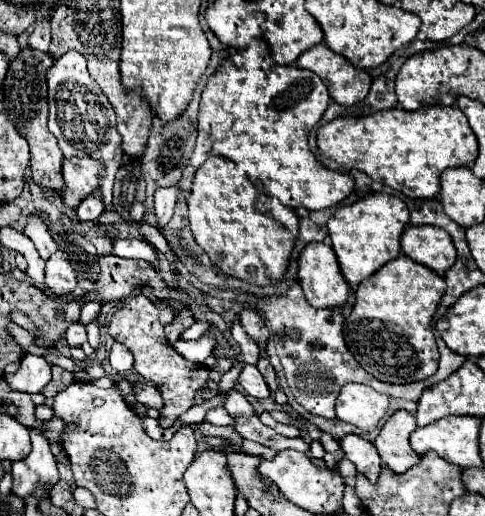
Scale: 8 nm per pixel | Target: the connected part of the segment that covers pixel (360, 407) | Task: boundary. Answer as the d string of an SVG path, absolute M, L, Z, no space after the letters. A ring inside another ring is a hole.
M345 384L337 396L337 418L369 432L389 408L389 396L365 384Z

